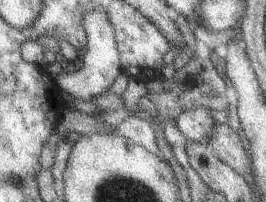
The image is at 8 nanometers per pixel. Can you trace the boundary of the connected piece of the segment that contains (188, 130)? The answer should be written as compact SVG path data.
M207 107L199 109L189 109L181 117L174 119L175 125L181 131L188 141L203 141L213 137L215 133L215 117L211 115L211 110Z

